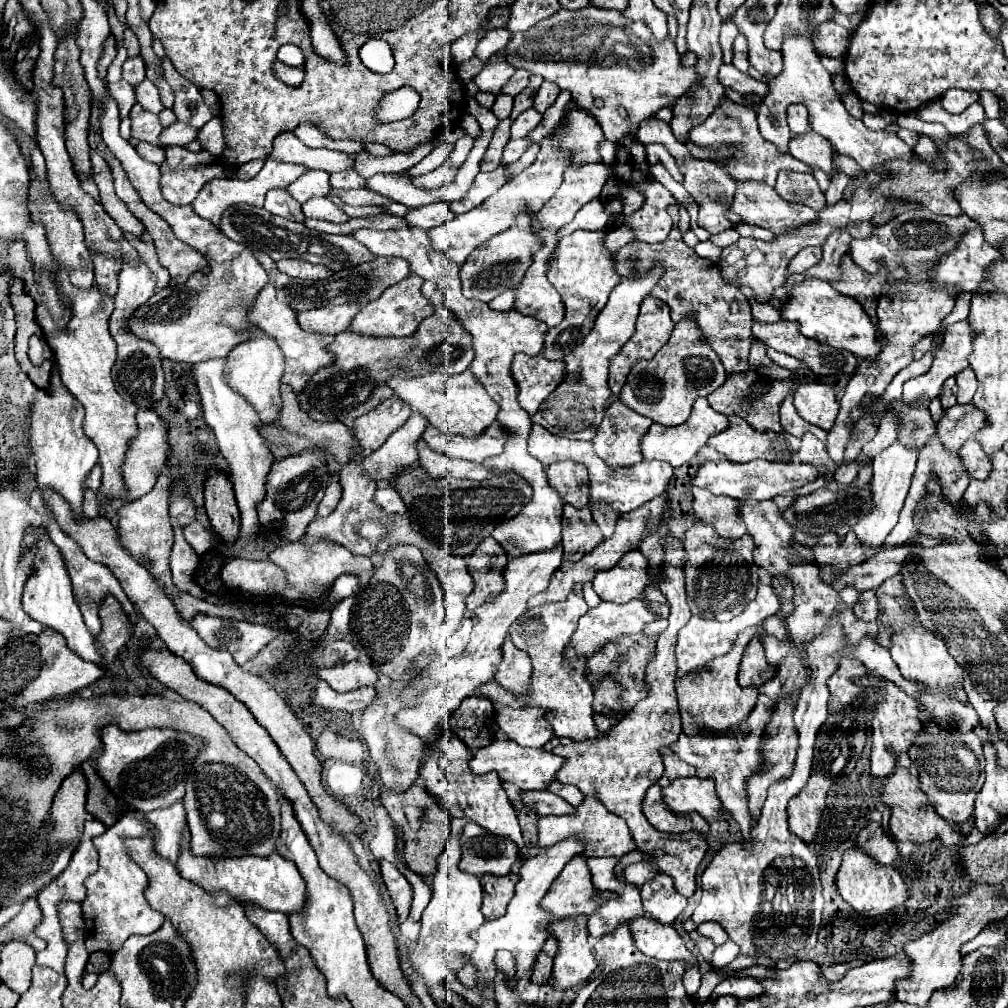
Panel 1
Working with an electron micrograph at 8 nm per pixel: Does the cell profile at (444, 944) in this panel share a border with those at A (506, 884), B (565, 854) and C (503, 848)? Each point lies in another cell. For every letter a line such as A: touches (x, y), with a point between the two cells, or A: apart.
A: touches (482, 899)
B: touches (474, 937)
C: touches (460, 860)

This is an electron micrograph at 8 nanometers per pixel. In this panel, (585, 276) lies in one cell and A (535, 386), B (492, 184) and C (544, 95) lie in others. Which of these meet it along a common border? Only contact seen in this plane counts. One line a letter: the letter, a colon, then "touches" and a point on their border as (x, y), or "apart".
A: touches (550, 358)
B: apart
C: apart

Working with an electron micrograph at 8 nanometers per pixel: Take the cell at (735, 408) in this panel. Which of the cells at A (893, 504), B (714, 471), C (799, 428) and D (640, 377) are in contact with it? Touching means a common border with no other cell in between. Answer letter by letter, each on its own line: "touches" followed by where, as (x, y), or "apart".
A: apart
B: apart
C: touches (779, 409)
D: touches (717, 388)

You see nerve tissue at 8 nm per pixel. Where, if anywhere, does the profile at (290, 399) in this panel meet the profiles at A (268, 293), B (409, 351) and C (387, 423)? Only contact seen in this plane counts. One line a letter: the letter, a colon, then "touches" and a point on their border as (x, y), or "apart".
A: touches (290, 387)
B: touches (317, 420)
C: touches (355, 439)

